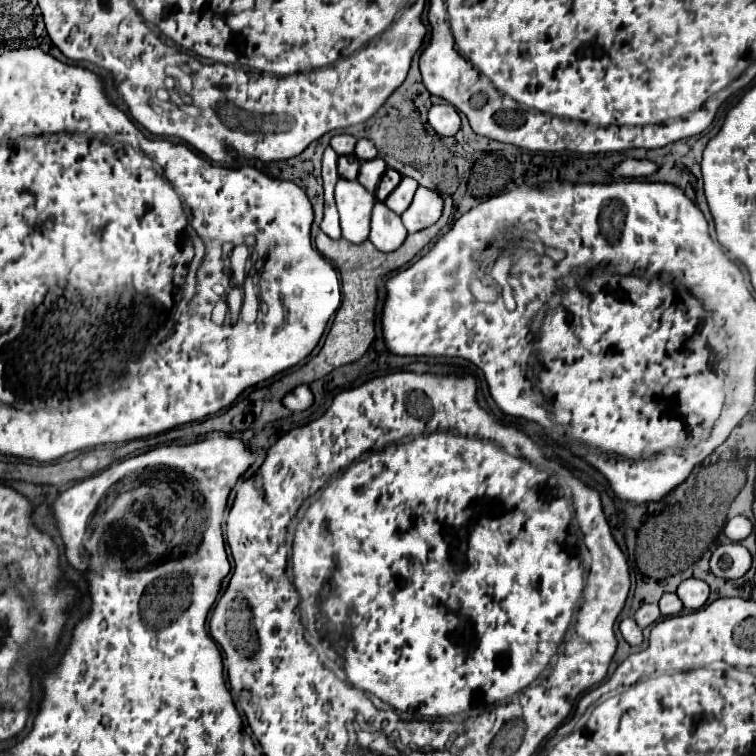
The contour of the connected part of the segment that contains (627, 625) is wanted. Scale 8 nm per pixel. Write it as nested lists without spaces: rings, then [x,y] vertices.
[[[623,619],[619,625],[619,631],[629,645],[641,645],[643,643],[643,631],[641,631],[641,627],[637,627],[635,619]]]

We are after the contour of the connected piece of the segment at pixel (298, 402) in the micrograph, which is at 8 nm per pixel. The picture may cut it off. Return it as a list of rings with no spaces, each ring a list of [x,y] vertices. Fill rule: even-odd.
[[[299,385],[283,397],[283,405],[291,411],[305,411],[313,403],[313,395],[307,385]]]

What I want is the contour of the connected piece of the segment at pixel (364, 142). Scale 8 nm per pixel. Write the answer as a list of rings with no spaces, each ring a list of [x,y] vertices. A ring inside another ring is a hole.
[[[359,139],[355,145],[355,155],[359,159],[375,159],[377,157],[377,147],[373,145],[371,139]]]

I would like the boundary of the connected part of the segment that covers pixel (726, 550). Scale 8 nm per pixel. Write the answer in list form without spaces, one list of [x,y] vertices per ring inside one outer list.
[[[741,543],[719,545],[711,555],[711,571],[723,579],[739,579],[751,567],[751,553]]]

